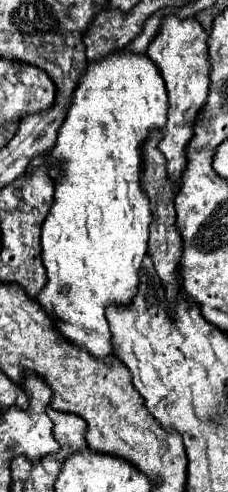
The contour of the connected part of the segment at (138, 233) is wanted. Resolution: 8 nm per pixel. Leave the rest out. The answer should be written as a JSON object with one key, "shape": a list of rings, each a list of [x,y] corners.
{"shape":[[[126,51],[112,53],[100,61],[88,63],[88,69],[74,91],[68,115],[58,131],[56,145],[50,151],[58,163],[60,175],[56,177],[52,209],[42,223],[42,261],[48,273],[48,283],[36,299],[68,341],[86,347],[100,359],[114,355],[104,309],[110,303],[128,305],[132,301],[142,257],[148,251],[152,211],[150,197],[146,197],[142,187],[142,145],[152,131],[164,129],[168,121],[166,111],[166,87],[158,67],[146,55],[132,55]]]}

